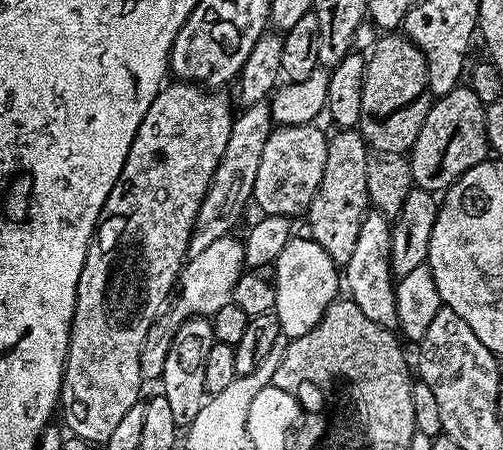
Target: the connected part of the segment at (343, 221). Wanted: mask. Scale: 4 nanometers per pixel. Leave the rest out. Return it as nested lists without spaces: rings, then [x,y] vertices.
[[[341,128],[333,133],[337,134],[328,135],[327,164],[323,167],[323,180],[319,180],[319,188],[307,211],[307,234],[320,244],[327,256],[331,256],[338,268],[344,268],[347,260],[351,260],[355,239],[359,237],[359,224],[363,224],[365,215],[371,209],[367,192],[367,164],[371,150],[360,129]]]

